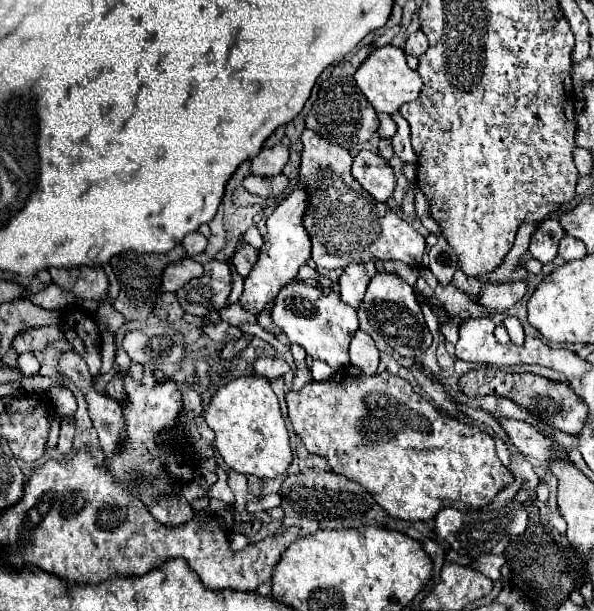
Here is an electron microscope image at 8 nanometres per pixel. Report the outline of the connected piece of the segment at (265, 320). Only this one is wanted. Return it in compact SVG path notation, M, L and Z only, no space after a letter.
M261 311L261 315L257 315L257 323L265 329L265 331L269 331L269 333L273 333L273 335L279 335L281 331L277 329L277 325L271 321L271 313L269 311Z

